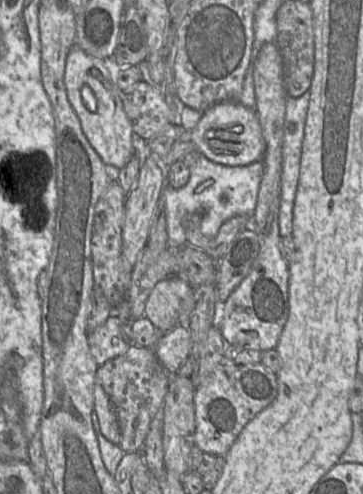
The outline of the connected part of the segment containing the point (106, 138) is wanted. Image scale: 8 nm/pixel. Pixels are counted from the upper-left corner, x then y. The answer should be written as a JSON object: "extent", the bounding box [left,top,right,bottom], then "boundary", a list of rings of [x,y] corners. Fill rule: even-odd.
{"extent":[65,44,136,169],"boundary":[[[74,44],[68,53],[66,59],[66,69],[65,69],[65,87],[67,91],[68,100],[80,120],[82,131],[89,141],[90,145],[100,156],[105,165],[112,165],[118,169],[123,168],[136,154],[136,149],[133,144],[133,131],[131,123],[126,116],[126,112],[123,106],[123,94],[119,91],[116,79],[117,71],[119,67],[111,57],[110,59],[100,59],[85,53],[79,46]],[[88,85],[93,95],[96,99],[95,105],[92,100],[83,100],[82,98],[82,87]]]}

